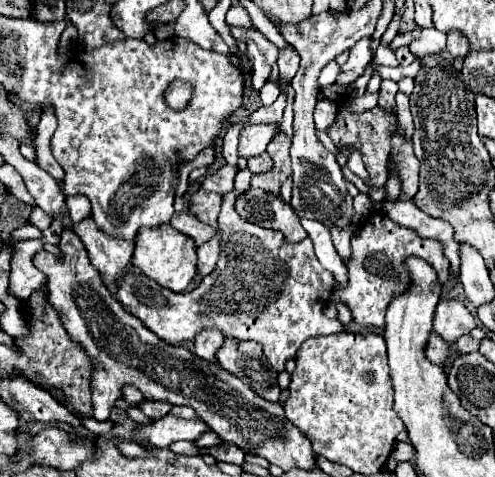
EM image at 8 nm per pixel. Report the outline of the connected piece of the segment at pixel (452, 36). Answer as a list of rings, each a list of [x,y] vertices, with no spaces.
[[[450,32],[448,34],[448,52],[452,54],[452,58],[464,60],[464,56],[468,56],[468,52],[470,52],[468,40],[464,36],[460,36],[460,32]]]

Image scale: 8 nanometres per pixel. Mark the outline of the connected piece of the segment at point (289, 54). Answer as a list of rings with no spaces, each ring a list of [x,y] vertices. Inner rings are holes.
[[[280,50],[278,66],[280,66],[280,76],[282,80],[291,81],[298,72],[300,56],[296,50]]]

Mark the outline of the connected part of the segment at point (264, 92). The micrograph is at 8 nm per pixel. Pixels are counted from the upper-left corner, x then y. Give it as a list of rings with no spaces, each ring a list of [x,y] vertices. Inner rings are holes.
[[[266,82],[260,90],[260,100],[264,106],[270,106],[274,100],[278,98],[278,84],[272,84],[272,82]]]

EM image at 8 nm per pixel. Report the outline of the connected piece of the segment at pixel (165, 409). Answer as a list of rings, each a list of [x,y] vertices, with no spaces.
[[[150,400],[150,402],[144,402],[140,406],[140,410],[148,416],[148,418],[160,418],[164,414],[168,414],[172,408],[172,404],[166,404],[164,400]]]

